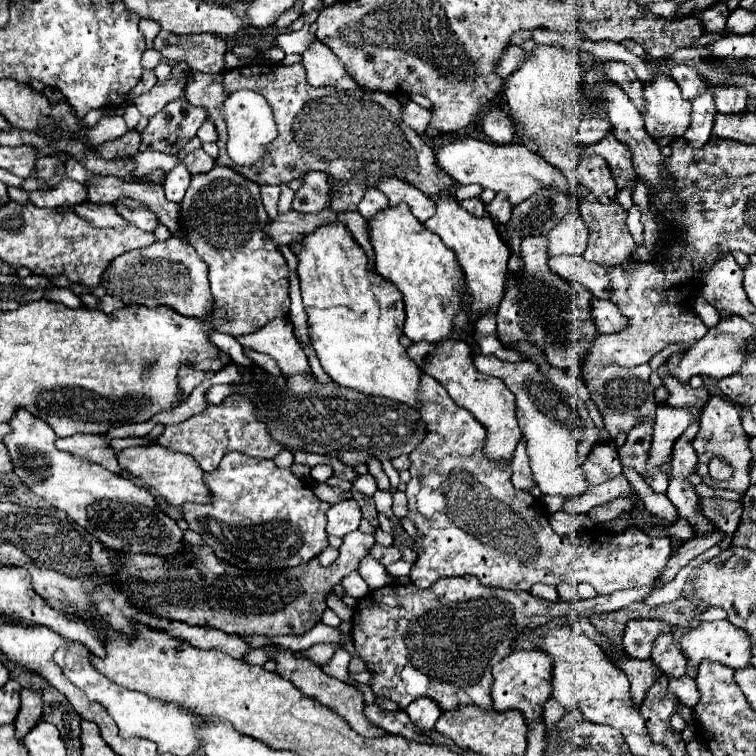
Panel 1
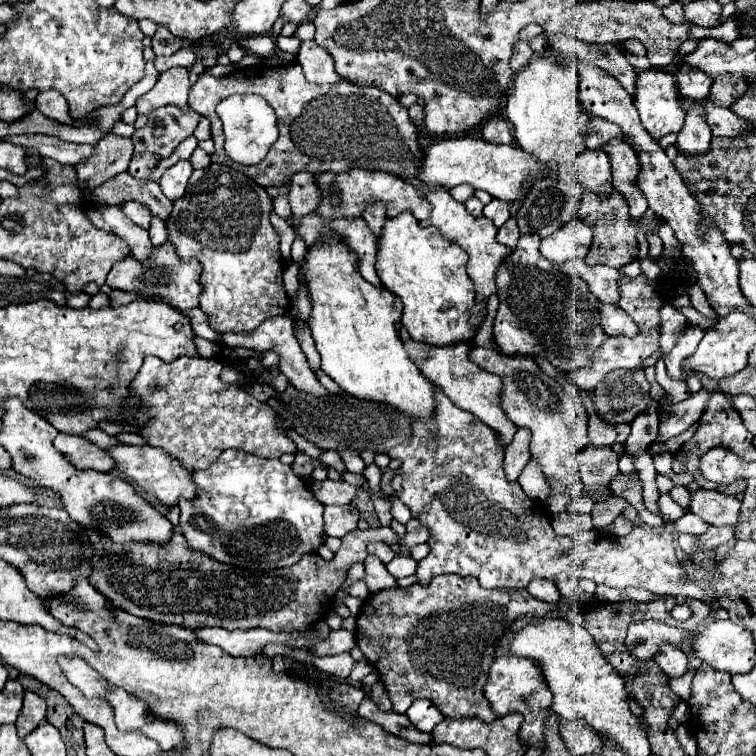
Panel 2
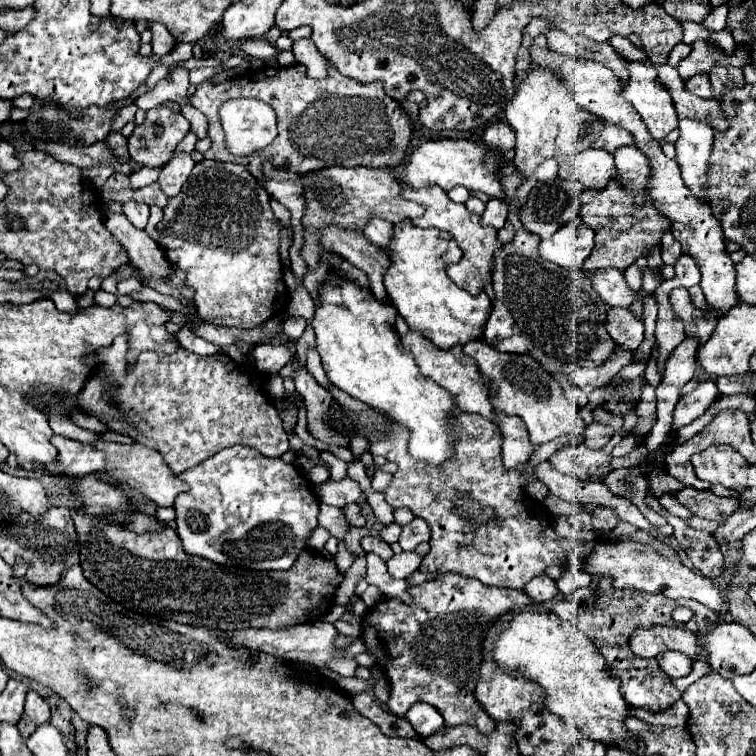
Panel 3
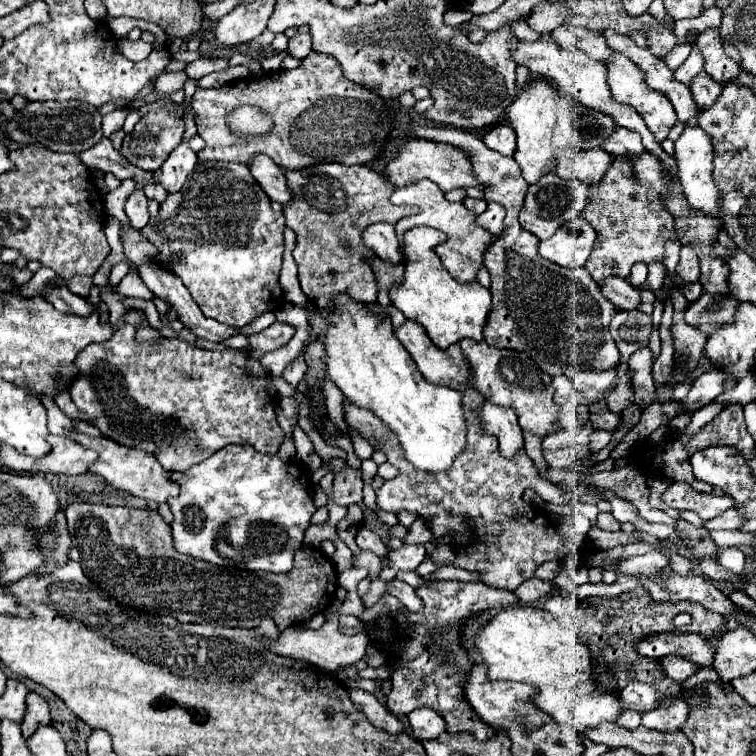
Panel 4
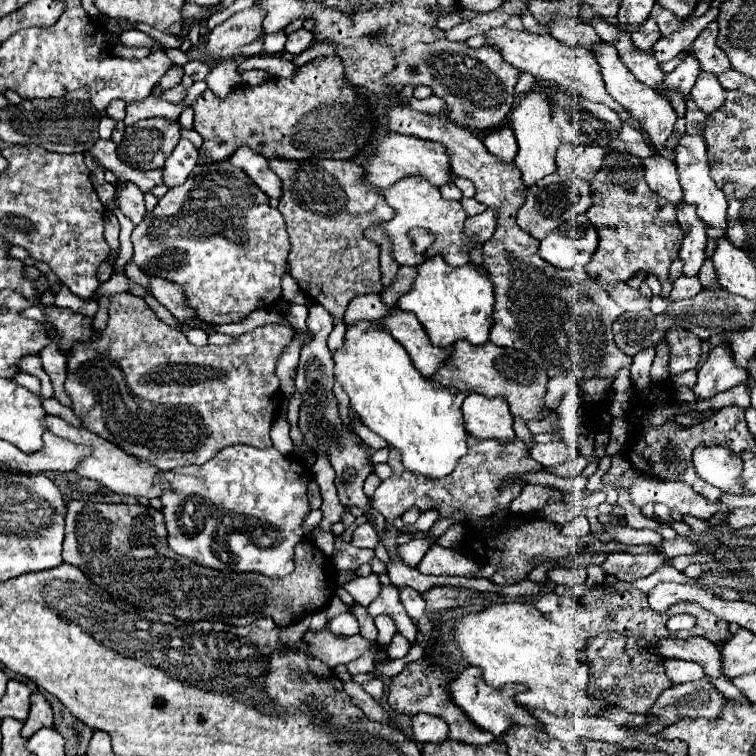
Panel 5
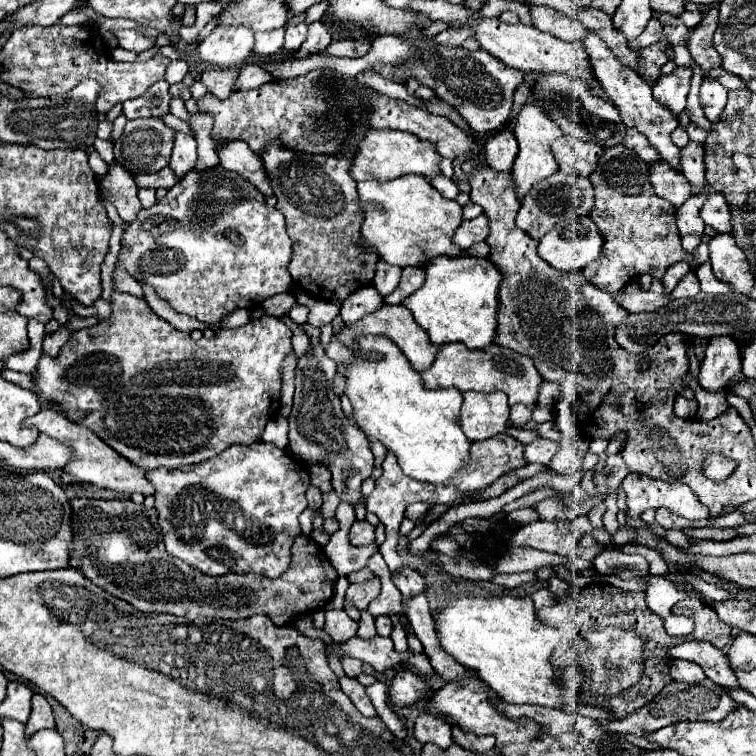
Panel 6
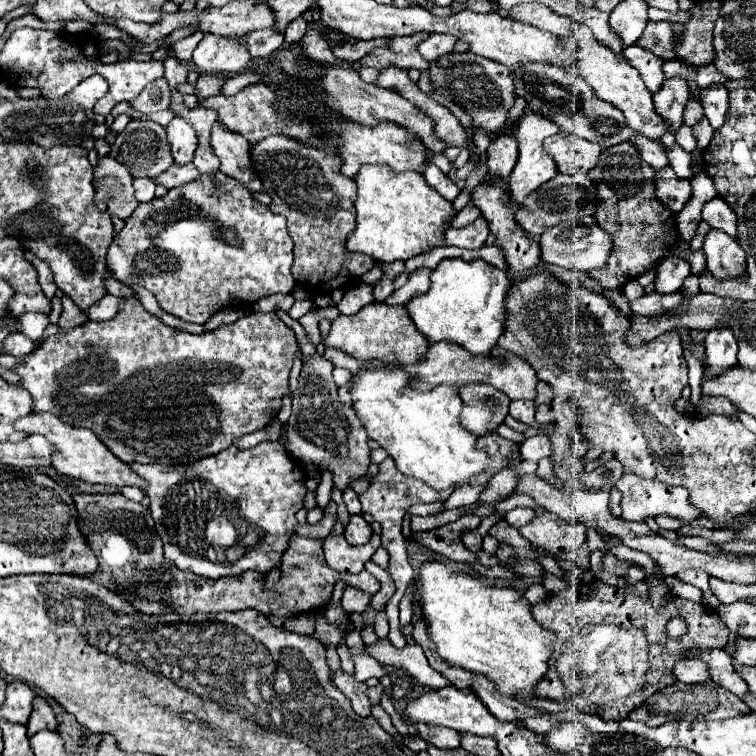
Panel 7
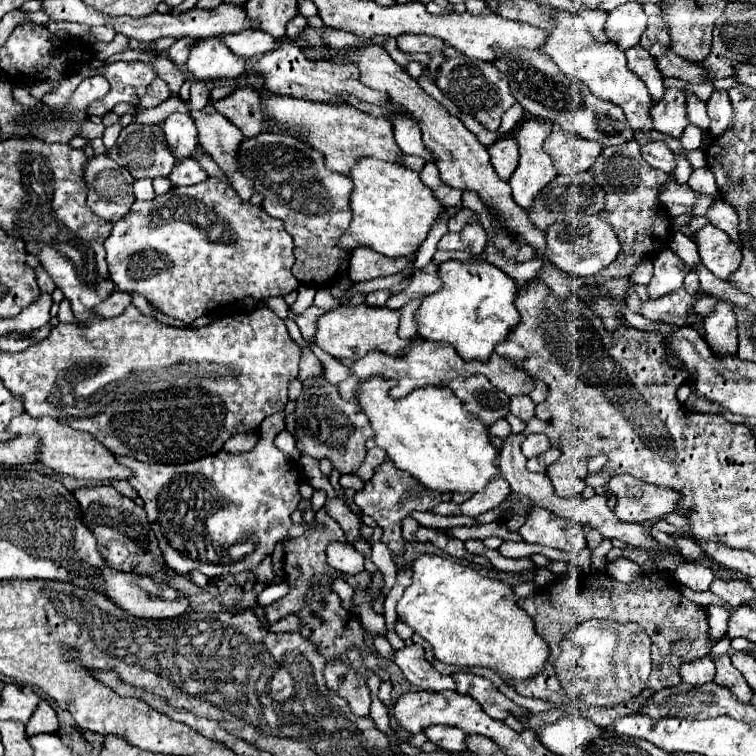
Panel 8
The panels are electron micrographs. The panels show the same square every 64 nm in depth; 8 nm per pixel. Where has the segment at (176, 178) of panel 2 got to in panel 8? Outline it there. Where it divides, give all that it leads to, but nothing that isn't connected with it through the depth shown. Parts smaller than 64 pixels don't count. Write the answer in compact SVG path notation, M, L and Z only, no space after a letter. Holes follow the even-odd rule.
M174 112L164 120L164 134L168 144L174 148L176 156L190 158L198 140L196 140L196 126L188 114Z

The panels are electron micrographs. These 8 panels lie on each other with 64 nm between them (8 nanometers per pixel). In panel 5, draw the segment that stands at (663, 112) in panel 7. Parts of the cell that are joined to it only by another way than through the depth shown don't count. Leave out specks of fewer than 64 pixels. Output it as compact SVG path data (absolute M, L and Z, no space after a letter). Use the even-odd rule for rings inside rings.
M688 56L674 72L664 76L658 94L662 98L670 98L672 94L680 94L682 98L688 98L698 74L700 74L700 64L696 64L696 58Z

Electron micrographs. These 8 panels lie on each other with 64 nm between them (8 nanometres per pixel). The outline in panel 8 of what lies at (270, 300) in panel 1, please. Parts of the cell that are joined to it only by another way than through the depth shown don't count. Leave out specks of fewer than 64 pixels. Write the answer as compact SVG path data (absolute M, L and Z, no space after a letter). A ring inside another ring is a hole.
M208 178L204 184L198 184L198 186L176 186L176 188L168 190L166 194L156 196L156 198L150 200L150 202L138 202L138 200L136 200L132 206L134 206L134 208L132 208L124 218L112 222L110 236L104 240L108 272L110 272L110 276L112 276L112 282L118 286L118 290L142 294L156 310L160 310L160 312L166 314L166 316L178 318L178 320L182 320L182 322L192 322L192 320L198 318L198 316L210 314L210 312L216 310L216 306L220 306L220 304L234 302L234 300L240 300L240 298L244 298L244 296L252 296L252 298L256 298L256 300L262 300L262 298L268 298L268 296L286 296L286 294L290 294L292 290L296 290L296 288L300 286L300 282L298 282L298 280L294 278L294 274L290 272L290 270L292 270L292 264L294 264L292 238L290 238L290 234L284 230L284 226L280 224L280 220L268 216L260 206L252 206L252 204L242 202L242 200L236 196L236 192L226 186L224 180Z

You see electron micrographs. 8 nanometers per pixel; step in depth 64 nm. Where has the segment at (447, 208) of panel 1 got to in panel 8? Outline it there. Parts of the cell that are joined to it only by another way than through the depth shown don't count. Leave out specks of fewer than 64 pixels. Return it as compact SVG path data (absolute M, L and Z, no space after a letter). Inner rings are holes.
M370 156L358 158L348 176L354 184L350 196L352 222L340 236L338 248L350 250L364 244L388 258L412 254L426 240L434 218L442 210L442 204L434 198L432 190L420 182L416 172Z

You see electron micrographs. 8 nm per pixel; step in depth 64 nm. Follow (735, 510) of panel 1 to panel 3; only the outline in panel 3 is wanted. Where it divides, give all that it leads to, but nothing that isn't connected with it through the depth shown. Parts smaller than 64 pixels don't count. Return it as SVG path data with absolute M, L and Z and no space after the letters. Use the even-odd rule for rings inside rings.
M684 486L676 492L672 492L672 498L676 498L682 506L692 510L696 516L706 520L724 520L728 518L740 504L732 496L716 496L710 490L696 490L692 486Z

